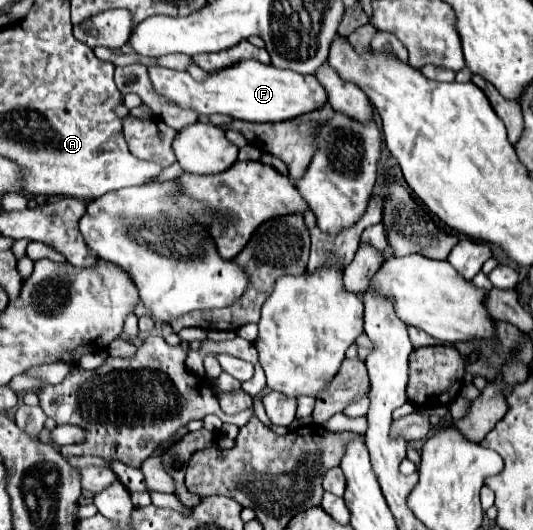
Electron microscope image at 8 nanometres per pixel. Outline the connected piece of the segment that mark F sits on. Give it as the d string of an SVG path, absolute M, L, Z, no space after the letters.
M241 60L229 68L209 72L203 82L193 80L189 72L161 66L151 66L149 78L153 90L159 96L167 98L183 110L193 110L199 114L199 118L207 118L211 114L227 114L235 120L245 122L283 122L307 114L327 102L327 94L315 76L303 76L293 70L279 70L255 60Z

